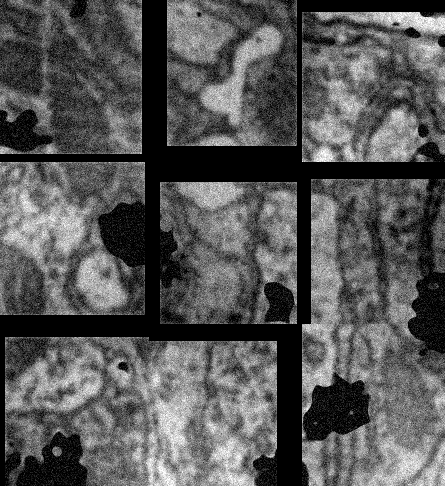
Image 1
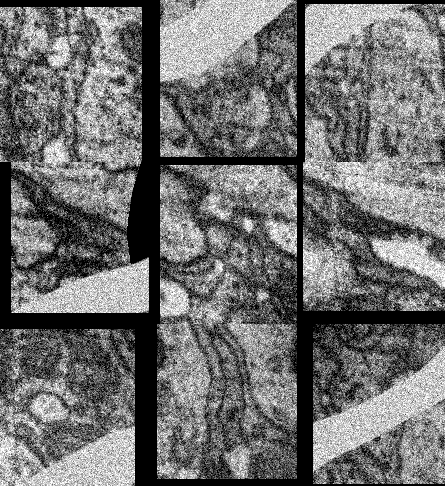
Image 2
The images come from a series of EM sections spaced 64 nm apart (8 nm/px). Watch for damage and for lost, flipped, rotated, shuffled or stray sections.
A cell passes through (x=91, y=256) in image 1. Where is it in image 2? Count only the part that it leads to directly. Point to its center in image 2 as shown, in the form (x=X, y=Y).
(x=46, y=408)

